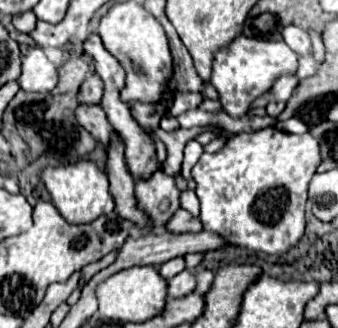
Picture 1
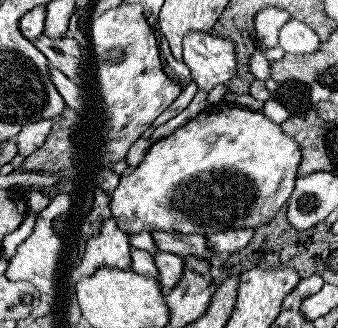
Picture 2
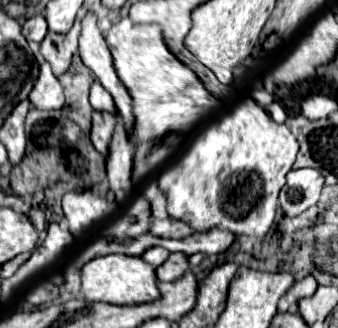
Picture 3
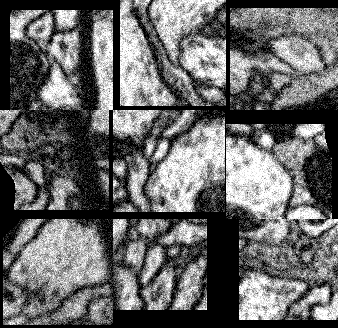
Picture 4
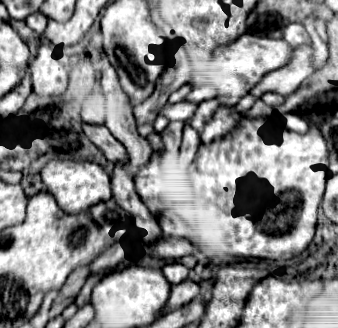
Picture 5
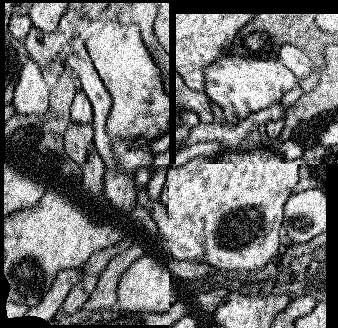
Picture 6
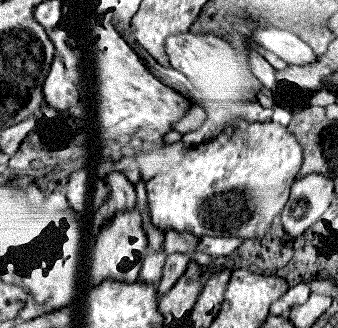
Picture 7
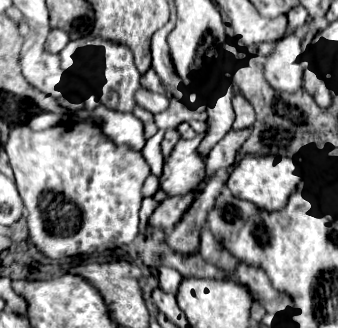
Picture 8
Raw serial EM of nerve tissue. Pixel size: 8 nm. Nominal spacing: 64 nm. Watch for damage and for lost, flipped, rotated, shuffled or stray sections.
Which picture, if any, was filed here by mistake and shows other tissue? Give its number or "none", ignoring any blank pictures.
none

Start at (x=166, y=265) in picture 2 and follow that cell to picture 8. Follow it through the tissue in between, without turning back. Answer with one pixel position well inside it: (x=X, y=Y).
(x=166, y=303)

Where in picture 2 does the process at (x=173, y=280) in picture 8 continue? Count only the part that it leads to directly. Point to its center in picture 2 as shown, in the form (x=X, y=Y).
(x=143, y=261)

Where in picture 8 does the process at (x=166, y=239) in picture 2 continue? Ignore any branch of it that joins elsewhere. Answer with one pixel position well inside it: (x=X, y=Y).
(x=164, y=217)

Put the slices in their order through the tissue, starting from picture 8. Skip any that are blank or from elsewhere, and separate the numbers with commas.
8, 5, 1, 6, 3, 4, 7, 2

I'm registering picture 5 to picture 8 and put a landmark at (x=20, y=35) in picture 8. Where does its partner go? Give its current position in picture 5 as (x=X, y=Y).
(x=330, y=25)

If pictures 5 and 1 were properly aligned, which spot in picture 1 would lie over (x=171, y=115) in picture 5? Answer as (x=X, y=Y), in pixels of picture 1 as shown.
(x=173, y=120)

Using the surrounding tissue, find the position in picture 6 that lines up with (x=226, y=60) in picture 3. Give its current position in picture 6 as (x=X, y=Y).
(x=193, y=58)

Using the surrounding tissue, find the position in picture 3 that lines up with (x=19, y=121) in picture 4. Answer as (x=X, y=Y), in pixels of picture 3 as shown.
(x=25, y=150)

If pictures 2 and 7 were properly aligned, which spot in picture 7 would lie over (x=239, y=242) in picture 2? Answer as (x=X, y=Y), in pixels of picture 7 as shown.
(x=233, y=244)

